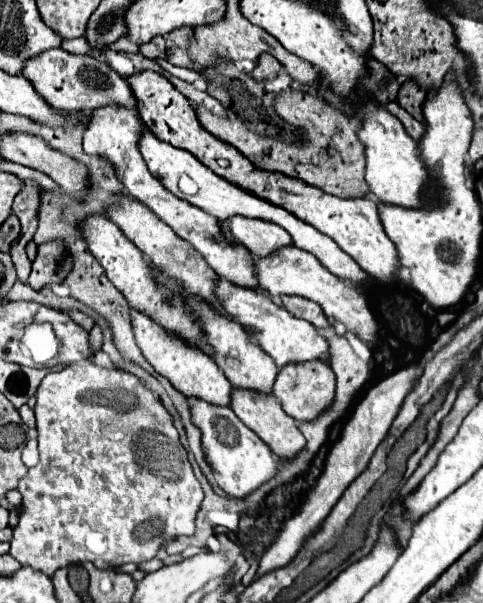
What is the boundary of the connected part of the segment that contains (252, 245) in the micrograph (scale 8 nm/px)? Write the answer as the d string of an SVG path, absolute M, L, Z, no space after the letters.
M236 216L230 220L230 230L256 258L264 258L292 246L290 234L272 222Z

